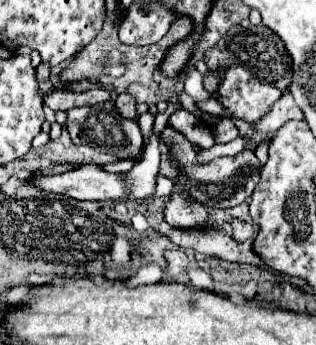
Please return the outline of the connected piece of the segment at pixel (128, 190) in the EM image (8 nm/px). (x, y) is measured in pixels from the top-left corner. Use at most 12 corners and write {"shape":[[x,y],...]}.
{"shape":[[153,114],[137,122],[145,158],[125,174],[95,164],[63,174],[33,172],[31,186],[75,200],[145,200],[159,174]]}

